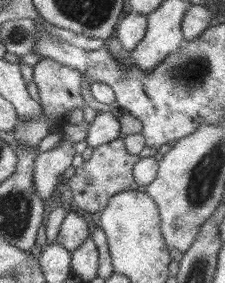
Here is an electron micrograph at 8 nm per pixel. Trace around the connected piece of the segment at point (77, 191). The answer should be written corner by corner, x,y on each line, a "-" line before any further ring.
121,138
103,143
94,147
93,153
87,161
75,168
75,175
68,179
73,191
71,204
75,204
82,210
94,214
103,212
108,205
109,199
117,193
138,190
139,186
132,175
133,166
140,160
138,155
131,155

